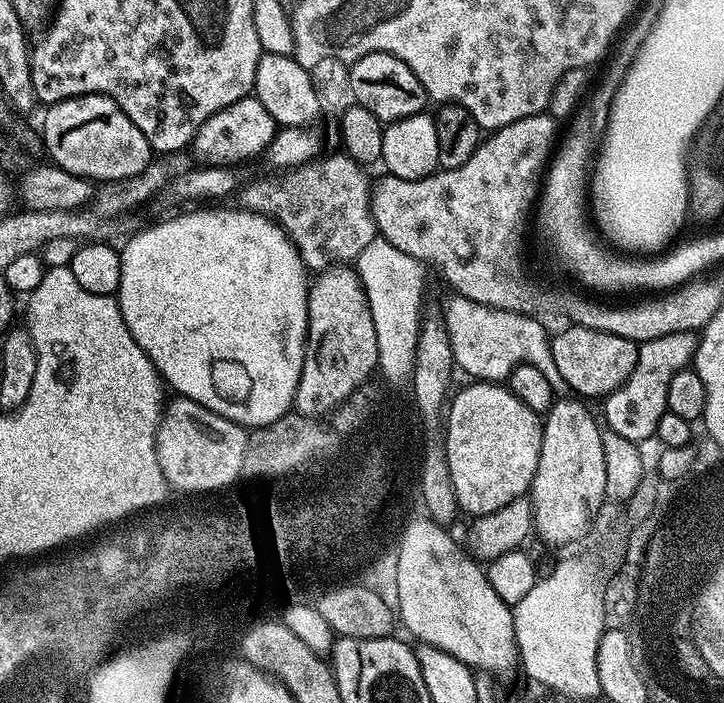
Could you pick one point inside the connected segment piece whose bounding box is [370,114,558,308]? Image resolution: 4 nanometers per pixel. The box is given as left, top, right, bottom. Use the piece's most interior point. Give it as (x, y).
(463, 220)

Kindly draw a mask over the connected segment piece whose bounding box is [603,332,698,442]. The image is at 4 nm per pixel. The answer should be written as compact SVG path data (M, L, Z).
M675 332L662 338L643 341L639 345L638 362L630 378L622 387L608 395L603 403L611 431L627 440L651 441L658 430L658 422L662 422L668 411L666 392L670 390L670 380L674 378L674 374L693 363L697 345L698 336L694 332Z

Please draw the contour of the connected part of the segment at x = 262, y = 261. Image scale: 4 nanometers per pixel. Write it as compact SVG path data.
M200 206L197 212L184 212L181 216L172 216L161 224L152 224L132 236L119 249L122 262L122 282L118 299L122 318L138 346L150 358L150 362L160 373L160 379L176 396L185 396L188 400L206 406L214 414L251 430L261 428L263 424L274 422L287 416L296 399L298 378L302 374L304 361L304 341L308 339L308 289L310 272L304 266L304 259L287 232L272 219L261 212L250 212L243 206L220 208L224 206Z

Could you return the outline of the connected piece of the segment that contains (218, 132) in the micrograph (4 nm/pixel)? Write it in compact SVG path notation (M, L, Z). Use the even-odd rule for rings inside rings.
M255 95L244 96L238 102L218 110L197 130L196 137L190 145L190 152L197 156L201 165L210 168L226 168L229 166L240 166L255 156L263 157L268 151L269 142L276 137L278 125L276 120L258 102Z

